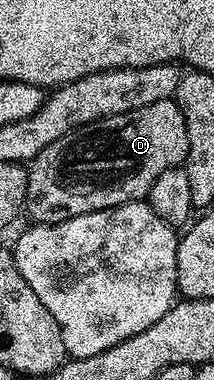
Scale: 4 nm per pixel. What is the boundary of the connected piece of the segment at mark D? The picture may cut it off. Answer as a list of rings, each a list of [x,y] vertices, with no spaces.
[[[170,98],[167,100],[153,102],[149,106],[142,106],[138,109],[133,109],[129,113],[115,114],[114,117],[103,117],[101,120],[91,122],[87,126],[77,128],[73,132],[68,132],[63,138],[59,138],[55,142],[51,142],[51,146],[47,146],[43,150],[39,150],[39,154],[28,165],[27,171],[27,194],[25,195],[24,211],[29,212],[30,221],[39,224],[58,224],[64,220],[70,220],[76,216],[83,214],[91,214],[99,210],[107,210],[114,208],[120,204],[136,204],[144,201],[149,195],[151,186],[155,182],[155,178],[159,178],[159,174],[163,174],[163,170],[168,168],[176,168],[184,165],[187,158],[187,122],[183,122],[183,114],[179,110],[176,99]]]

